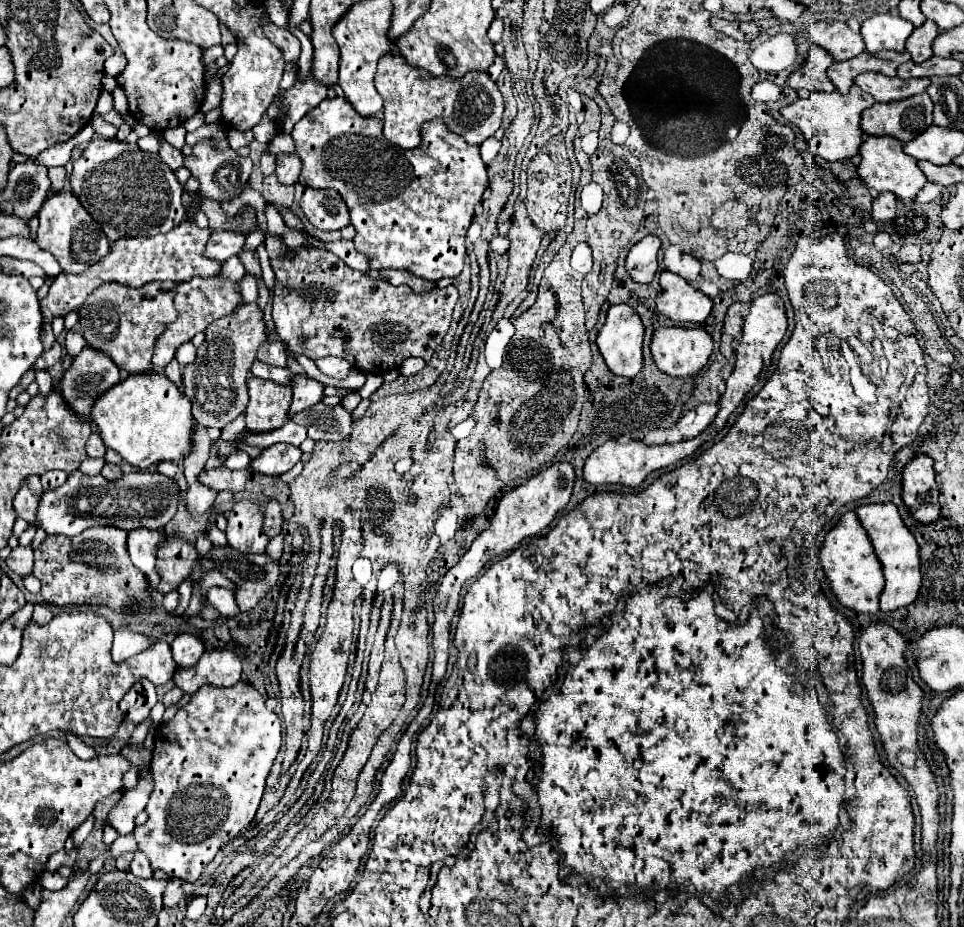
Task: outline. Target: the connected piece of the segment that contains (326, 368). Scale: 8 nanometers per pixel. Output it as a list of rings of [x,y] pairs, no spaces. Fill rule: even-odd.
[[[336,356],[318,358],[318,360],[316,360],[316,366],[318,366],[318,370],[320,370],[322,374],[326,374],[326,376],[330,376],[330,378],[338,378],[338,380],[346,378],[348,372],[350,372],[350,364],[348,364],[346,360],[342,360],[342,358],[336,358]]]

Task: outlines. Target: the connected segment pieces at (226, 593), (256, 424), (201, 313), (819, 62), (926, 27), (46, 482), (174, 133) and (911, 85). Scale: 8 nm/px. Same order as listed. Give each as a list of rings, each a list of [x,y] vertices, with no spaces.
[[[210,588],[208,602],[222,614],[222,616],[234,616],[238,614],[238,606],[234,602],[234,594],[228,588]]]
[[[256,376],[248,378],[250,404],[246,408],[246,428],[252,432],[266,432],[282,426],[288,420],[292,402],[290,386],[280,386]]]
[[[192,278],[188,282],[180,282],[176,286],[176,298],[174,298],[174,308],[178,312],[176,322],[168,324],[166,330],[156,338],[154,344],[154,356],[152,356],[152,366],[156,370],[166,368],[166,364],[174,358],[174,352],[180,344],[192,340],[194,334],[204,332],[206,326],[218,318],[218,316],[226,316],[230,314],[238,304],[242,302],[242,294],[240,294],[240,286],[238,282],[230,280],[230,278]]]
[[[812,44],[810,46],[810,56],[802,64],[802,68],[798,68],[796,72],[792,72],[788,76],[788,86],[794,88],[794,90],[808,88],[808,90],[832,92],[834,86],[832,86],[832,82],[826,74],[830,64],[834,64],[834,58],[822,46]]]
[[[926,20],[922,26],[918,26],[914,30],[914,34],[908,38],[906,50],[912,54],[912,60],[916,64],[922,64],[924,60],[928,60],[932,56],[932,42],[934,38],[940,34],[938,26],[930,20]]]
[[[50,470],[50,472],[42,474],[40,478],[44,490],[50,490],[58,488],[58,486],[62,486],[62,484],[66,482],[68,474],[64,474],[62,470]]]
[[[182,124],[176,128],[168,128],[163,131],[164,139],[173,145],[176,149],[179,149],[181,151],[185,146],[185,135],[186,130]]]
[[[864,72],[854,78],[854,82],[868,94],[876,98],[876,102],[894,102],[904,100],[914,94],[922,94],[930,84],[928,78],[910,78],[902,80],[898,76],[884,76],[878,72]]]

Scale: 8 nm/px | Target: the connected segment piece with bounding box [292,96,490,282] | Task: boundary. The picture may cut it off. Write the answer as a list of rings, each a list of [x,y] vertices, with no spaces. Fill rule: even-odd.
[[[336,96],[336,98],[324,98],[324,102],[320,102],[314,110],[310,110],[300,122],[296,122],[294,130],[292,130],[292,138],[296,142],[296,154],[300,156],[302,160],[302,172],[300,172],[300,178],[298,182],[302,186],[312,186],[312,188],[334,188],[342,194],[344,202],[348,204],[348,210],[350,210],[350,220],[352,220],[352,226],[356,228],[356,236],[354,236],[354,246],[360,254],[368,256],[368,266],[374,268],[374,270],[386,270],[386,268],[398,268],[398,270],[408,270],[412,274],[416,274],[418,278],[426,278],[430,282],[436,282],[444,276],[452,276],[456,278],[462,268],[464,268],[464,256],[466,256],[466,244],[464,244],[464,238],[466,238],[466,230],[468,226],[472,224],[472,218],[474,218],[474,208],[482,202],[482,194],[488,190],[490,182],[488,182],[488,172],[486,172],[486,164],[482,162],[480,158],[480,150],[478,146],[472,146],[468,144],[462,136],[454,134],[448,130],[448,126],[442,122],[442,118],[434,118],[434,120],[428,120],[420,126],[420,138],[422,142],[412,148],[412,150],[402,150],[400,146],[394,146],[392,142],[384,140],[384,134],[382,134],[382,122],[376,118],[376,116],[360,116],[352,106],[350,102],[346,102],[344,98]]]

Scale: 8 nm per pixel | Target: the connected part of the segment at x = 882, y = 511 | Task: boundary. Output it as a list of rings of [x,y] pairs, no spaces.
[[[892,502],[864,504],[864,506],[856,508],[856,514],[858,514],[862,526],[866,528],[868,536],[874,544],[878,560],[882,562],[886,586],[884,586],[884,592],[880,596],[880,608],[884,612],[890,612],[890,610],[898,610],[898,608],[912,604],[918,598],[918,592],[922,586],[920,546],[916,544],[916,538],[912,536],[912,532],[904,526],[898,508]]]

